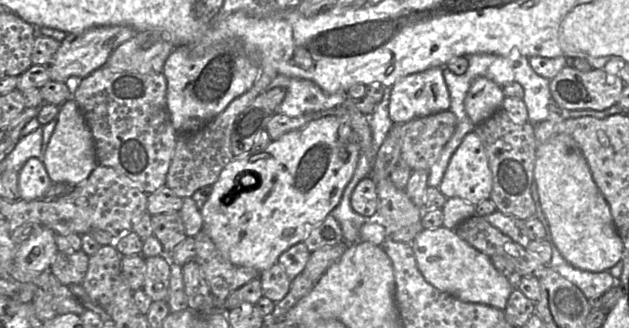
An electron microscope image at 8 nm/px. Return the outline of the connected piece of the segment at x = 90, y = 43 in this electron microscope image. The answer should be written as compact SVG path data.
M101 26L81 33L67 34L48 65L50 81L74 83L105 66L111 54L124 42L137 33L128 26Z

